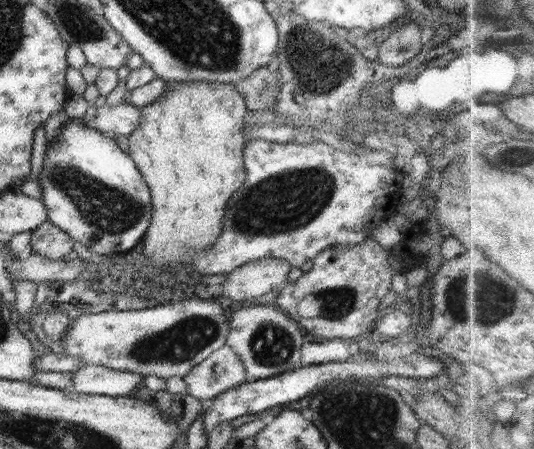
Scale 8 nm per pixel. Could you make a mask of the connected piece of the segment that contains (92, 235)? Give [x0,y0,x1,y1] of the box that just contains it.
[37,119,152,257]

